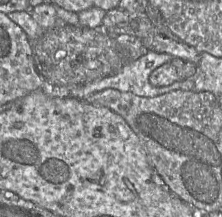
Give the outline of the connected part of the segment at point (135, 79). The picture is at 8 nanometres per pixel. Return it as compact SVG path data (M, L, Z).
M148 51L132 63L126 63L116 74L84 85L50 85L44 81L42 90L48 95L59 98L74 97L84 99L90 94L112 88L122 92L131 92L140 97L156 97L180 89L182 81L169 86L156 87L149 81L150 74L161 65L170 62L172 56L166 53Z

